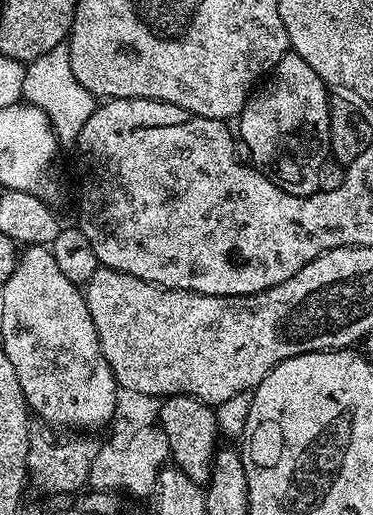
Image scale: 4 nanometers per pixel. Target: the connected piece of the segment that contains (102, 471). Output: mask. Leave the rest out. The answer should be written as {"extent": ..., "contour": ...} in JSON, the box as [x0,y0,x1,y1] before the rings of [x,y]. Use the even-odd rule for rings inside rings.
{"extent":[88,422,170,495],"contour":[[[120,422],[117,429],[105,439],[98,455],[91,463],[88,486],[94,492],[116,492],[117,489],[133,495],[145,495],[156,488],[157,477],[170,460],[170,444],[165,429],[158,424],[135,426]]]}

